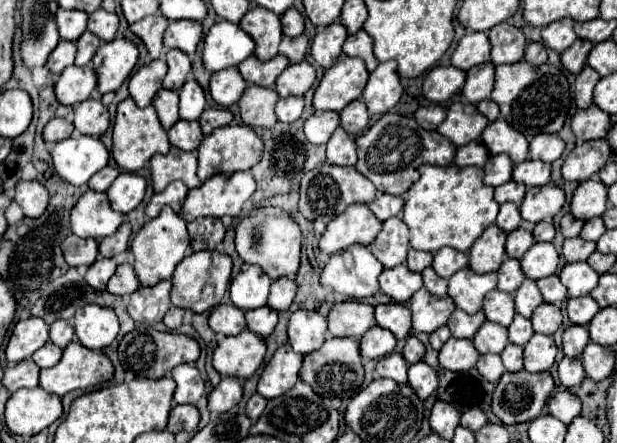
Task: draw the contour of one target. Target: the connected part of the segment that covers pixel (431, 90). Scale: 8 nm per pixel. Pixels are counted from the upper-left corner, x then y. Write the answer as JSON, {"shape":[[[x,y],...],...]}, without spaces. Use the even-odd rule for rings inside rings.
{"shape":[[[452,65],[448,67],[434,67],[426,79],[424,79],[424,87],[422,93],[426,99],[434,101],[434,103],[444,103],[448,101],[452,95],[460,93],[462,85],[466,81],[466,73],[460,69],[454,69]]]}

